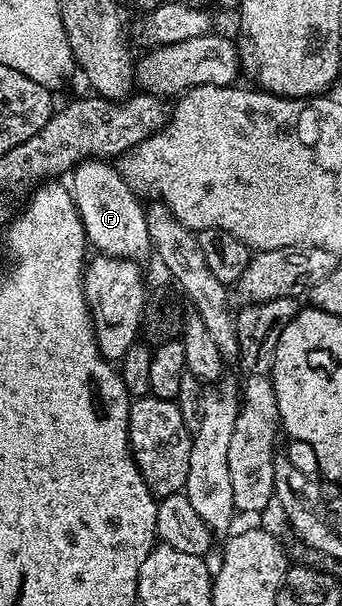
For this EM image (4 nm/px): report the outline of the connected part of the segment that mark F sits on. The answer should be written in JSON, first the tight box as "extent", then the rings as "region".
{"extent":[69,158,152,262],"region":[[[96,158],[76,164],[69,173],[69,187],[85,226],[88,245],[96,253],[136,262],[143,262],[147,255],[152,255],[144,201],[125,182],[114,163]]]}

